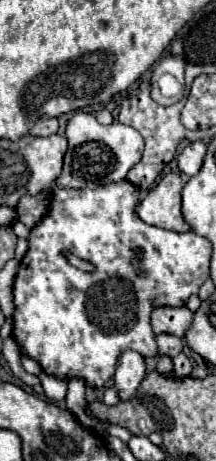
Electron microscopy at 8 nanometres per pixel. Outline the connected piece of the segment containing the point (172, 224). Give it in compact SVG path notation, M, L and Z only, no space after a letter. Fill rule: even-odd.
M166 174L140 202L138 216L152 226L160 226L174 232L188 232L190 226L182 218L182 180L178 174Z

